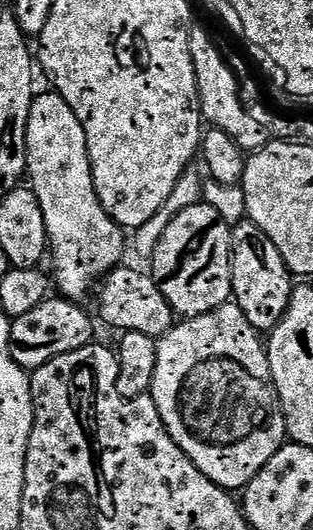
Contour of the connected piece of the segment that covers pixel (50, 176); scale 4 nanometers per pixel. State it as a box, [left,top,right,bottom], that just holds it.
[26,92,128,304]

